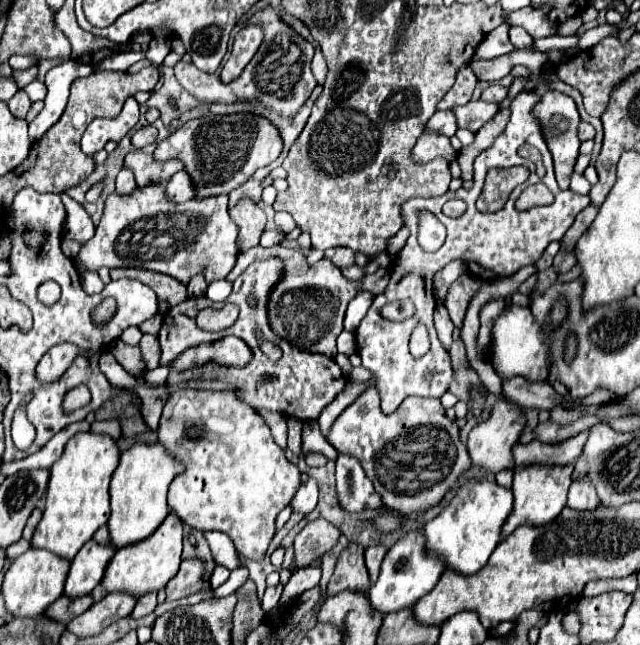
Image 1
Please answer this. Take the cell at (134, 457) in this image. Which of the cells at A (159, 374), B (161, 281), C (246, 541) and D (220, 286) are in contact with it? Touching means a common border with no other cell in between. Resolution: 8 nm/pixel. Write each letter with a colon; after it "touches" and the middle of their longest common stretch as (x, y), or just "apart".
A: apart
B: apart
C: touches (176, 476)
D: apart

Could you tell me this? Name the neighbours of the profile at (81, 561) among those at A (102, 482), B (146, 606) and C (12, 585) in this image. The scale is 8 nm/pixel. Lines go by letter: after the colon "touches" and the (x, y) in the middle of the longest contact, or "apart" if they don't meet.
A: touches (80, 548)
B: apart
C: touches (66, 576)

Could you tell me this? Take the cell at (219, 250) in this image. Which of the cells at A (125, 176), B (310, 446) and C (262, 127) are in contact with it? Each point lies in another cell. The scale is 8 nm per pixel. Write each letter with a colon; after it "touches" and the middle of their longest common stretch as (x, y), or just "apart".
A: touches (126, 193)
B: apart
C: touches (212, 195)

